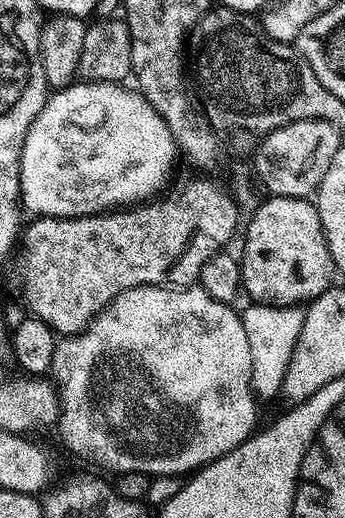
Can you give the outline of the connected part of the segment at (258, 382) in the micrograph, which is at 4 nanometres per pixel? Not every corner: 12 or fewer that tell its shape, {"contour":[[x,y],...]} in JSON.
{"contour":[[306,311],[241,312],[259,400],[283,394]]}

